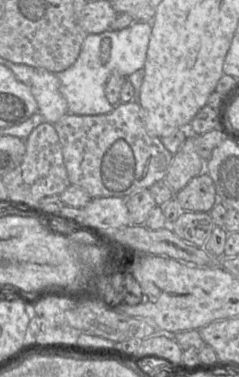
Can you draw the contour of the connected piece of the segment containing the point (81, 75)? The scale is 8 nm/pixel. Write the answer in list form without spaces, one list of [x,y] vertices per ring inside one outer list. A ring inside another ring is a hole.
[[[138,21],[121,30],[88,34],[74,64],[57,73],[60,93],[67,101],[68,114],[99,115],[112,112],[114,106],[105,96],[105,84],[113,71],[128,77],[135,90],[134,99],[137,100],[144,78],[143,68],[151,32],[152,21]]]

